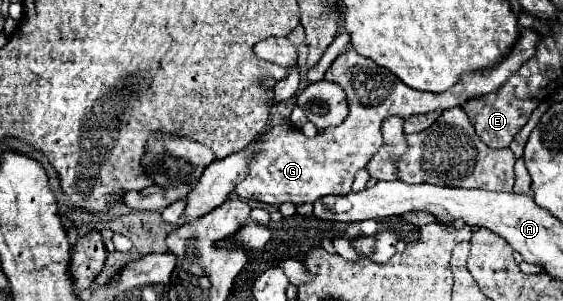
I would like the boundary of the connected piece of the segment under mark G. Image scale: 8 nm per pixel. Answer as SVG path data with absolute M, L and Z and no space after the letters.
M525 30L515 42L515 48L511 48L511 52L495 68L491 68L491 72L467 72L467 76L463 76L463 80L459 80L455 88L449 88L449 92L441 94L407 88L407 84L399 82L399 78L387 72L387 68L379 68L375 62L365 60L365 56L359 56L353 48L345 50L335 58L325 74L325 80L339 84L347 94L349 116L345 118L345 122L321 130L315 138L307 138L299 128L293 128L291 124L269 128L255 148L255 154L247 166L249 170L245 180L235 188L237 196L281 206L285 202L315 202L329 194L349 194L355 174L365 168L371 156L381 148L381 122L385 118L407 118L413 114L429 114L433 110L449 110L463 106L469 98L479 98L483 94L495 92L513 72L519 70L523 62L527 62L535 54L537 42L539 34L535 30Z

